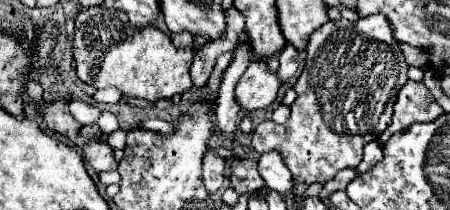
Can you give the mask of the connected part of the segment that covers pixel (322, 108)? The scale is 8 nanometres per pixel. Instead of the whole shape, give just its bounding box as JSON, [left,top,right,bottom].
[252,16,408,184]

